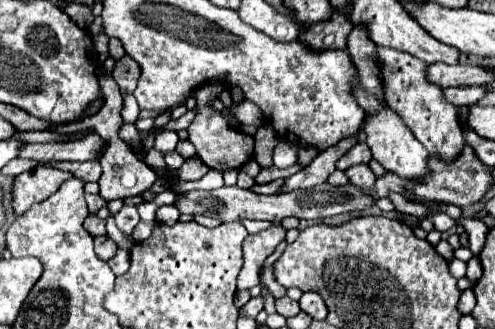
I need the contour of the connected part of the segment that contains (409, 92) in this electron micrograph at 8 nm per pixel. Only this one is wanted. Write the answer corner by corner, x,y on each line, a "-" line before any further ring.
378,47
376,57
382,67
384,77
384,89
386,89
386,103
392,111
398,113
398,117
408,125
408,129
414,133
414,137
426,147
430,155
436,155
446,165
452,165
458,161
466,141
462,135
462,127
458,123
458,109
444,101
442,89
426,81
426,63
418,61
416,57
410,57
406,53

